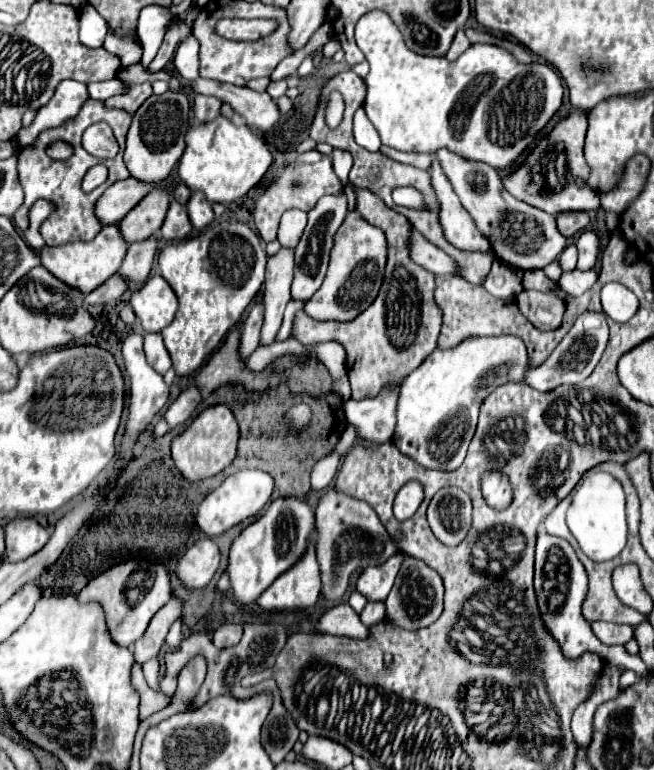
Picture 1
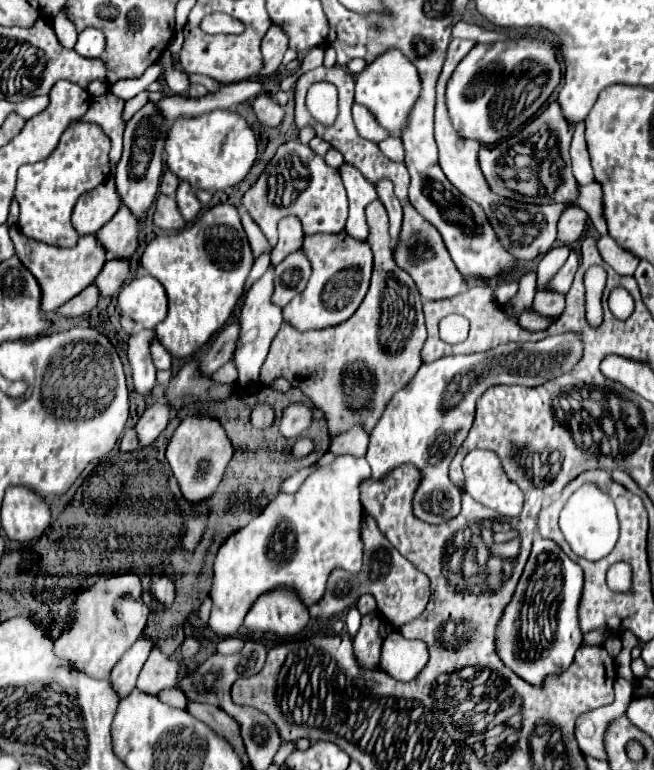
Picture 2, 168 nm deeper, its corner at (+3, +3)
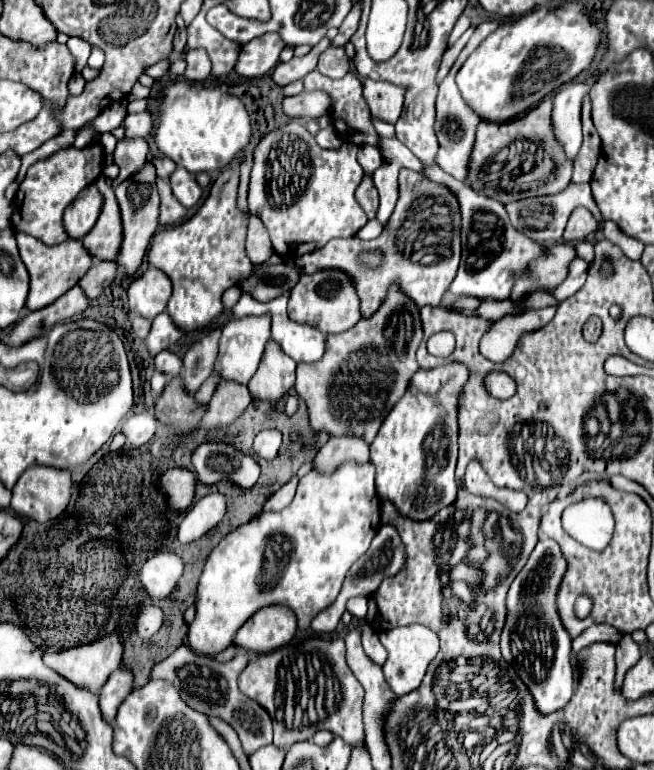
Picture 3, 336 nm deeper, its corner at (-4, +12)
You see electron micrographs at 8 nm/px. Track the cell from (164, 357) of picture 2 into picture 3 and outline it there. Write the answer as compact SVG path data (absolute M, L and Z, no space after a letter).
M165 349L155 357L155 367L169 377L177 377L177 375L181 375L181 357L175 355L173 351Z

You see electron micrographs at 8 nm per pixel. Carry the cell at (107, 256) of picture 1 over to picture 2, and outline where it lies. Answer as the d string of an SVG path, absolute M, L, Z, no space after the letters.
M12 226L8 228L8 232L12 236L16 256L32 272L32 276L36 276L36 282L40 284L40 292L42 292L40 308L42 308L42 312L52 312L52 310L60 308L64 302L74 298L80 290L90 286L92 280L98 276L98 272L102 270L102 266L106 262L106 252L98 244L96 236L80 236L76 246L56 248L56 246L36 242L36 240L24 236L20 230L16 230Z

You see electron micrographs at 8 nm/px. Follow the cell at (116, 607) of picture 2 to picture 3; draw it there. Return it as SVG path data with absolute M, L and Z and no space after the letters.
M111 631L107 633L105 637L97 639L97 641L91 641L91 643L85 643L85 645L75 645L75 647L69 647L69 649L63 649L63 651L57 651L57 653L49 653L45 655L45 663L47 667L59 671L63 677L71 679L71 683L79 683L81 687L89 687L91 691L99 693L99 689L103 687L103 683L109 679L109 675L121 667L121 661L123 661L123 637L119 631Z

